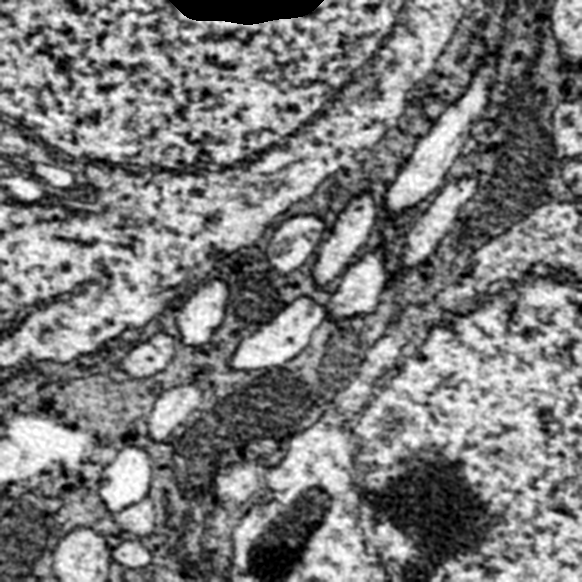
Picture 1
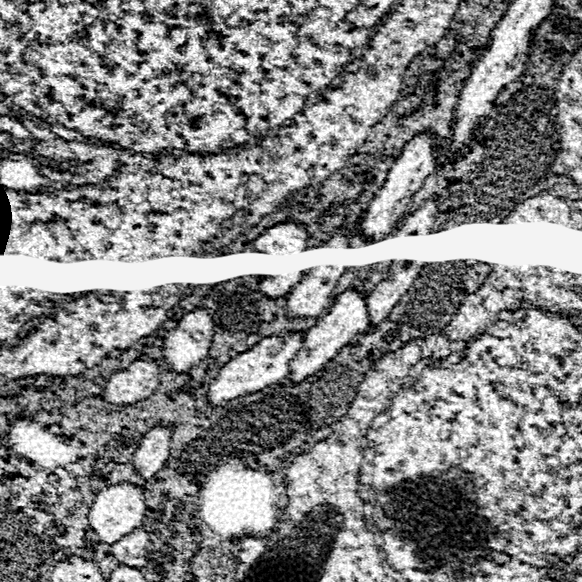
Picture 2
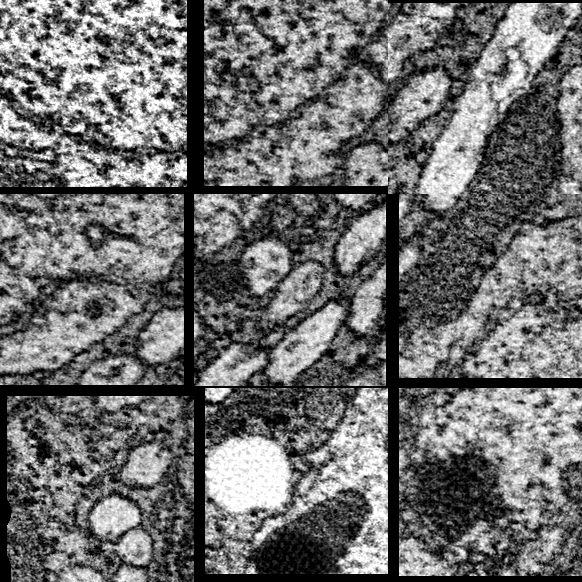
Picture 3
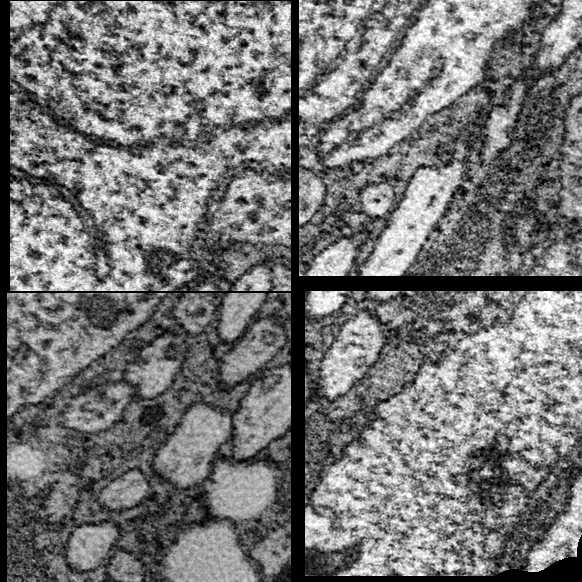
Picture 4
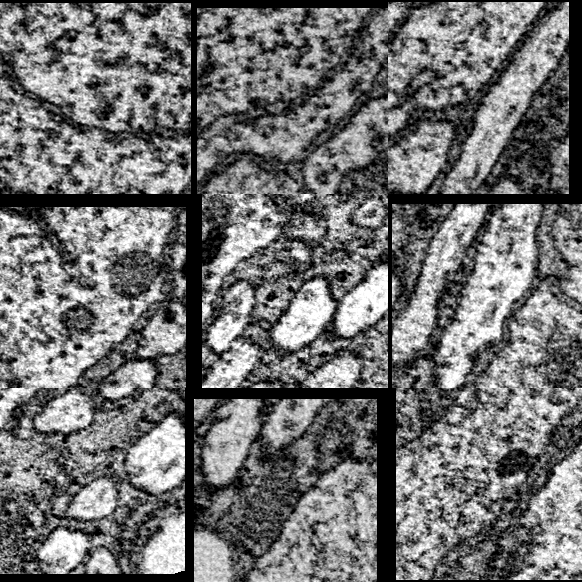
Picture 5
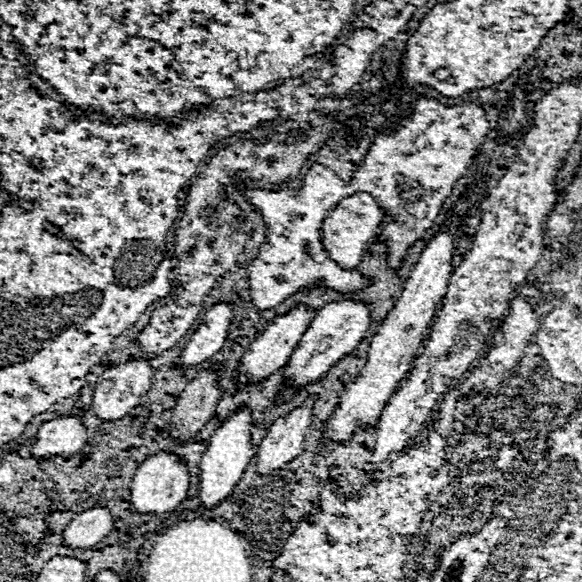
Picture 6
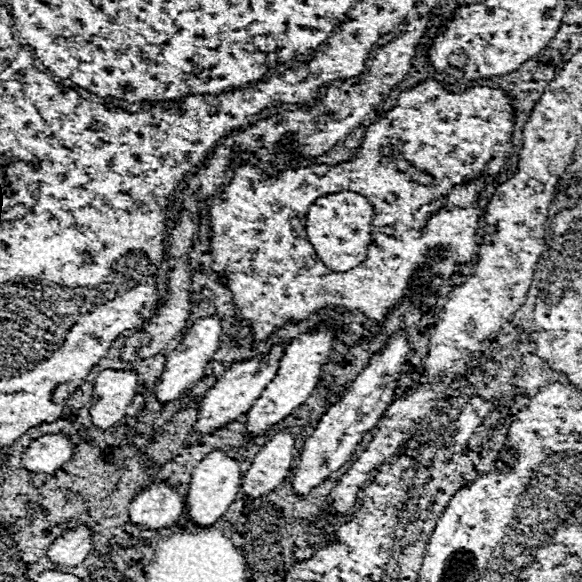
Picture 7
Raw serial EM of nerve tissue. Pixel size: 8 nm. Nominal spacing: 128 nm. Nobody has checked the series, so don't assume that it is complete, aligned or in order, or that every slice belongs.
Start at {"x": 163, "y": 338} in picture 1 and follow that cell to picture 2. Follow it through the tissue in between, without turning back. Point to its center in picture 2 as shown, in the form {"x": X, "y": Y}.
{"x": 143, "y": 378}

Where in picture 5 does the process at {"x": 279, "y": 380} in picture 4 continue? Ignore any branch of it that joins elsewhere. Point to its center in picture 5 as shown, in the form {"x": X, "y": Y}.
{"x": 238, "y": 424}

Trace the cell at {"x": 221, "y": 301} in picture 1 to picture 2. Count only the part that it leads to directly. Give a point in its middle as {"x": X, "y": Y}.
{"x": 189, "y": 343}

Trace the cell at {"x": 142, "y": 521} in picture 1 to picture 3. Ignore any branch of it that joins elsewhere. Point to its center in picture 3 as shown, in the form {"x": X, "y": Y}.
{"x": 136, "y": 546}

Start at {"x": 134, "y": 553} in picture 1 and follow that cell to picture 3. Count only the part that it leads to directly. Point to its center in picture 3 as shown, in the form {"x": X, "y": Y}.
{"x": 132, "y": 581}

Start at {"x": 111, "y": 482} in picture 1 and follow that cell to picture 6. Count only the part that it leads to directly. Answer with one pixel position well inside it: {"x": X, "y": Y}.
{"x": 62, "y": 581}

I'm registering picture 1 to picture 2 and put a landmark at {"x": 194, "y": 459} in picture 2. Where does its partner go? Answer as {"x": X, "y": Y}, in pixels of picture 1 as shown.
{"x": 195, "y": 441}

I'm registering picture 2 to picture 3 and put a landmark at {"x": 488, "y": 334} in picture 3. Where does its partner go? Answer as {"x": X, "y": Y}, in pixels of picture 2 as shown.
{"x": 476, "y": 362}

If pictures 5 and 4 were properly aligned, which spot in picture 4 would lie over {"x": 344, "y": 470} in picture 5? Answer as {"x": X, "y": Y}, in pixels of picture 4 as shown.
{"x": 370, "y": 453}

